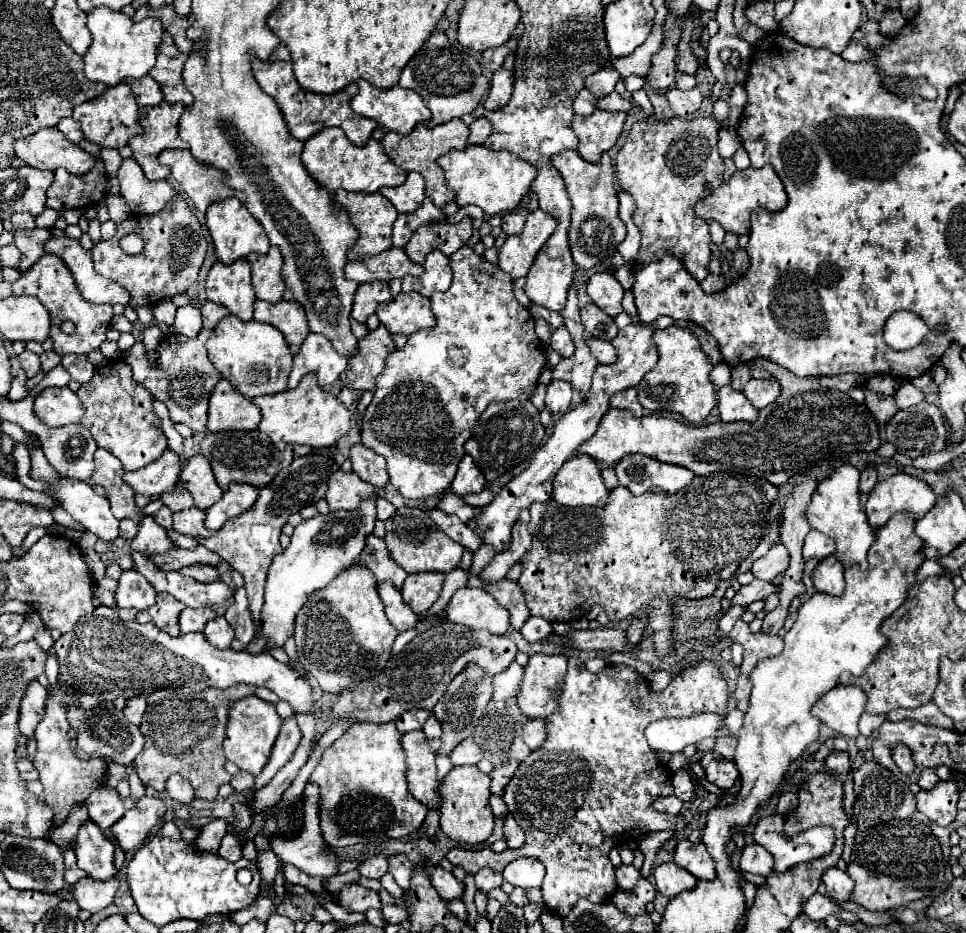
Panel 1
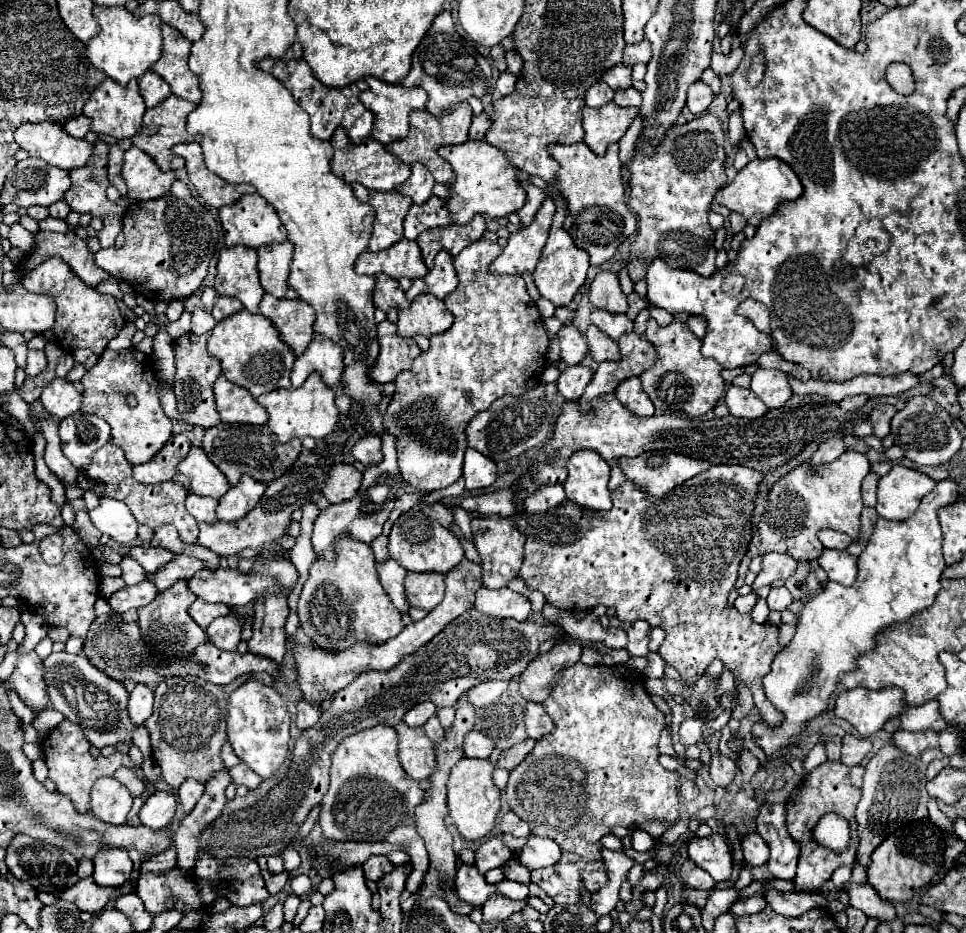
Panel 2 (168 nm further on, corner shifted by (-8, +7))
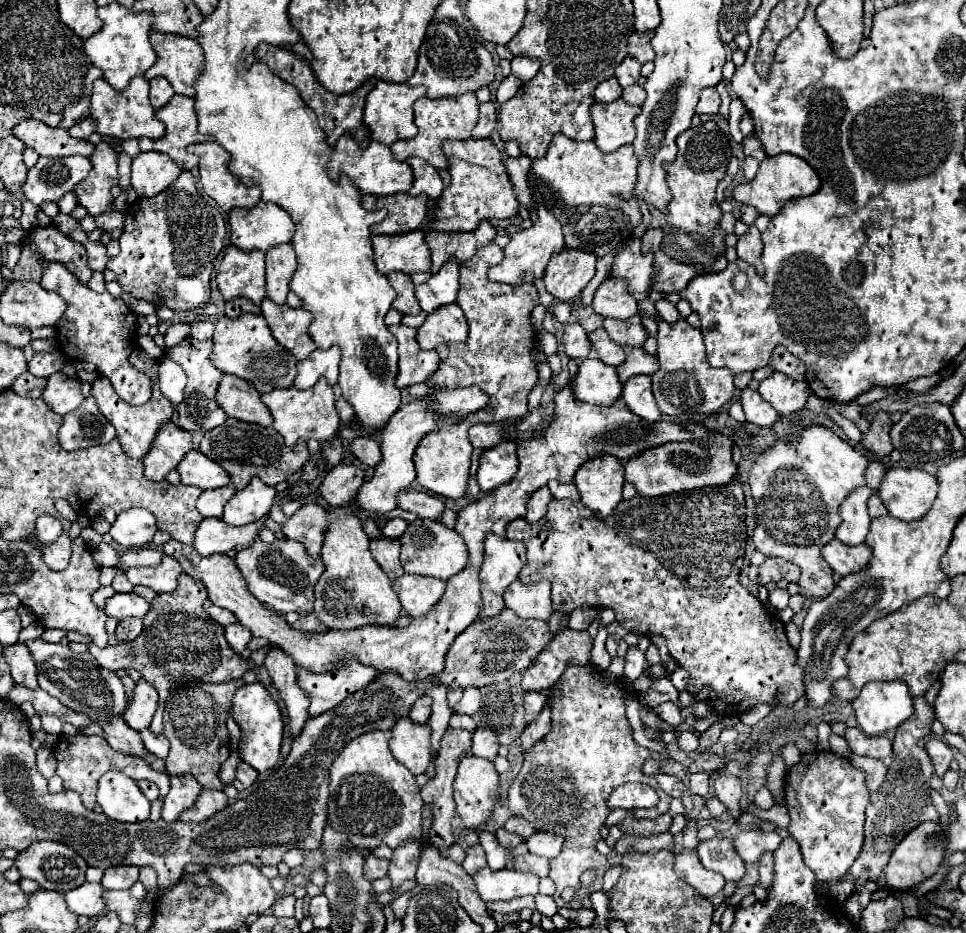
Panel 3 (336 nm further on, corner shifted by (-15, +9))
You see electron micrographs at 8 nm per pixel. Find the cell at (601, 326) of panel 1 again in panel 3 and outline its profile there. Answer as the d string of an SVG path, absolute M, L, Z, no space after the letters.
M632 316L628 320L614 320L614 318L606 318L604 320L604 330L608 332L608 336L620 344L620 346L642 346L648 338L646 328L640 322L640 316Z

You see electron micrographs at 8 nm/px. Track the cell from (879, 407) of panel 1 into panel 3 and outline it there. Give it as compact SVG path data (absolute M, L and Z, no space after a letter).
M878 412L872 420L872 426L866 434L862 434L862 446L876 456L888 456L892 452L892 442L890 442L890 428L892 420L888 412Z

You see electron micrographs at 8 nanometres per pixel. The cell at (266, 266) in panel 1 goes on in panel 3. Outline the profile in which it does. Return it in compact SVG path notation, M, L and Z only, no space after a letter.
M278 244L266 250L266 288L268 298L276 304L286 304L290 280L296 272L296 254L292 244Z

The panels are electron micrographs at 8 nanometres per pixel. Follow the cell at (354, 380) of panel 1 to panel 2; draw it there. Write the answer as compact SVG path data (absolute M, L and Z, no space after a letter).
M389 320L377 324L381 352L373 368L369 370L369 378L377 384L387 384L397 378L403 370L409 370L421 348L415 344L413 338L401 338L397 334L397 326Z

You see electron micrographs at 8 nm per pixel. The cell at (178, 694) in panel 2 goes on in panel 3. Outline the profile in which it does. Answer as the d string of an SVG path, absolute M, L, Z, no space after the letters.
M230 680L222 684L188 684L174 688L164 702L164 736L170 740L170 754L166 758L166 772L170 776L192 774L202 786L220 790L222 784L216 776L222 762L228 758L228 730L226 718L234 692L244 686L244 680Z

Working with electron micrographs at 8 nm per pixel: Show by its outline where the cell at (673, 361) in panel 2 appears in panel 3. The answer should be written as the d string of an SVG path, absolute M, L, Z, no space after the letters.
M684 318L668 324L664 320L658 322L658 354L660 370L652 374L652 392L656 396L656 404L662 414L712 414L726 404L730 404L734 396L734 374L728 368L712 368L706 360L704 336L700 330L692 328Z

